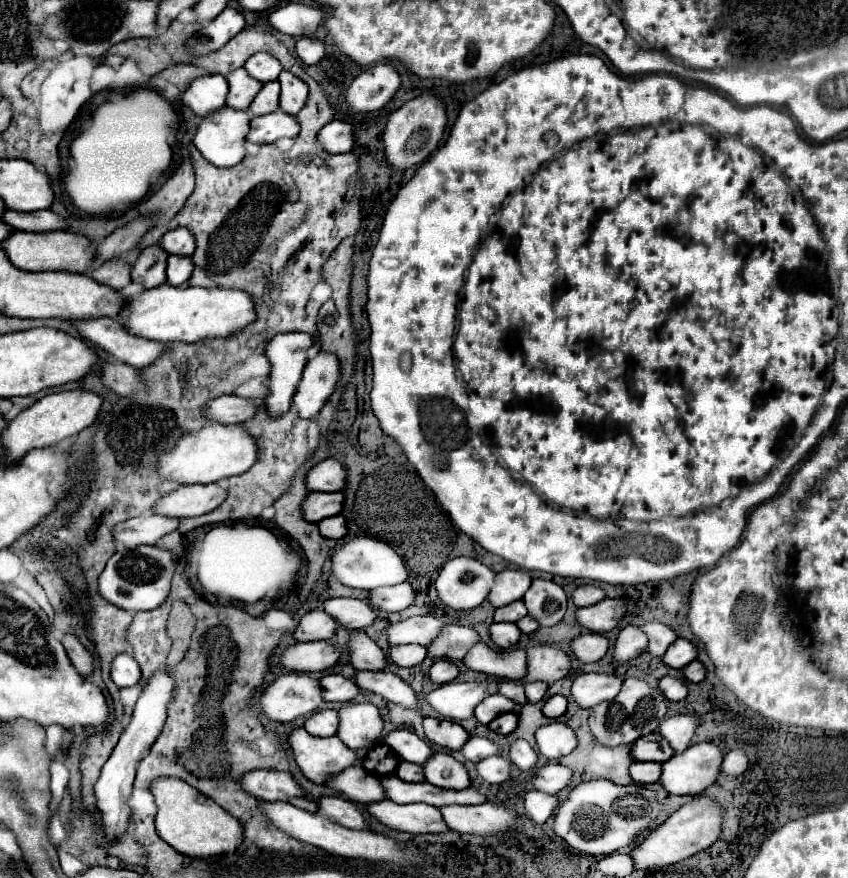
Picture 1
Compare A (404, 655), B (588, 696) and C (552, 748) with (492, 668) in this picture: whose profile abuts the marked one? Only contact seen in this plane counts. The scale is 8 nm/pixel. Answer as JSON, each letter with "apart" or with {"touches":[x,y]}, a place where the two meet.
{"A":"apart","B":"apart","C":"apart"}

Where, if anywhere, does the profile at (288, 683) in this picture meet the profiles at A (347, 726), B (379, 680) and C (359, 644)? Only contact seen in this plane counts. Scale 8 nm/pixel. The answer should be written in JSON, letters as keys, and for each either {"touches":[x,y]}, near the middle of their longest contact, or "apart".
{"A":"apart","B":"apart","C":"apart"}

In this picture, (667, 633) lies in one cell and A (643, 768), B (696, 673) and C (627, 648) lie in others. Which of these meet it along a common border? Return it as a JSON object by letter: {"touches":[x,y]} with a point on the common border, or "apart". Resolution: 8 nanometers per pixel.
{"A":"apart","B":"apart","C":{"touches":[646,636]}}

